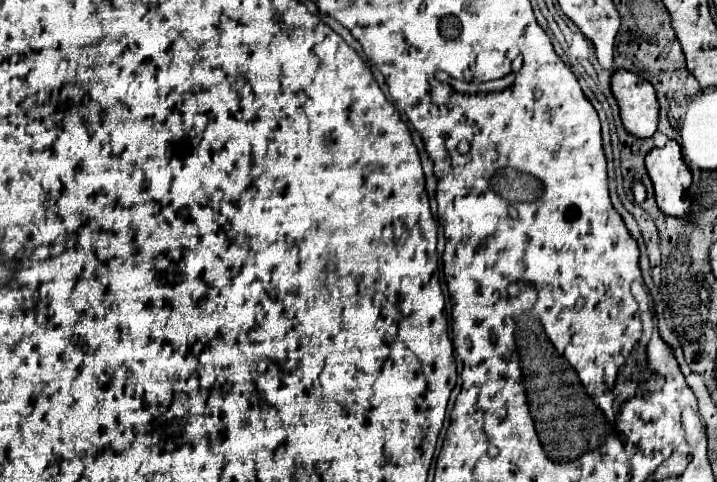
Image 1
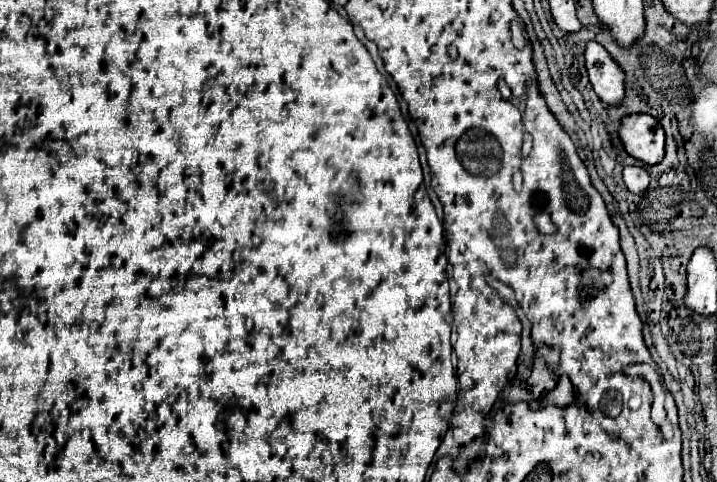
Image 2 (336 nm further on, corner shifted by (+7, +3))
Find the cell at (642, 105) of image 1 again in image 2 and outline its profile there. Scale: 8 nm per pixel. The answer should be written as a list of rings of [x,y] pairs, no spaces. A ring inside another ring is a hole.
[[[595,41],[585,45],[585,67],[595,93],[607,105],[617,105],[625,97],[625,73]]]

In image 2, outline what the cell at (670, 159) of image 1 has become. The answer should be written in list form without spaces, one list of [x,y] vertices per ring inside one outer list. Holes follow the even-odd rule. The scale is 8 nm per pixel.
[[[637,113],[623,117],[619,127],[619,139],[631,157],[647,165],[659,163],[665,155],[663,127],[651,115]]]

